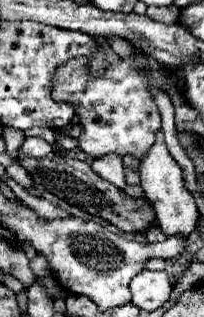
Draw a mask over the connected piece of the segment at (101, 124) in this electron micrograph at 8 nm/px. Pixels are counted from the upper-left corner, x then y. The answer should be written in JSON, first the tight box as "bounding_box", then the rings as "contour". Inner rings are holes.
{"bounding_box":[53,59,161,159],"contour":[[[71,59],[63,63],[55,73],[53,99],[75,105],[75,111],[85,129],[79,137],[79,149],[91,157],[101,157],[105,153],[131,153],[141,159],[153,145],[155,131],[161,129],[159,109],[149,95],[147,79],[123,59],[109,65],[105,75],[99,79],[89,75],[87,59]]]}

